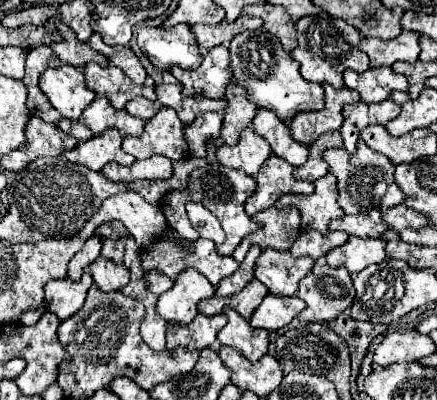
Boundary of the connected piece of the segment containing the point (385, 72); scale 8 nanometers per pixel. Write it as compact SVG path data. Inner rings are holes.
M372 67L364 73L344 71L346 87L360 93L364 103L380 103L390 97L392 91L408 91L408 81L404 75L394 73L390 67Z

